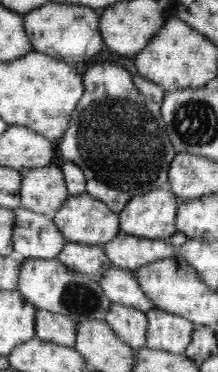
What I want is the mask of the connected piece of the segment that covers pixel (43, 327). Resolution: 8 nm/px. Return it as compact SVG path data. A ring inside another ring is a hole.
M35 310L35 334L39 340L75 347L76 327L69 316L46 310Z

